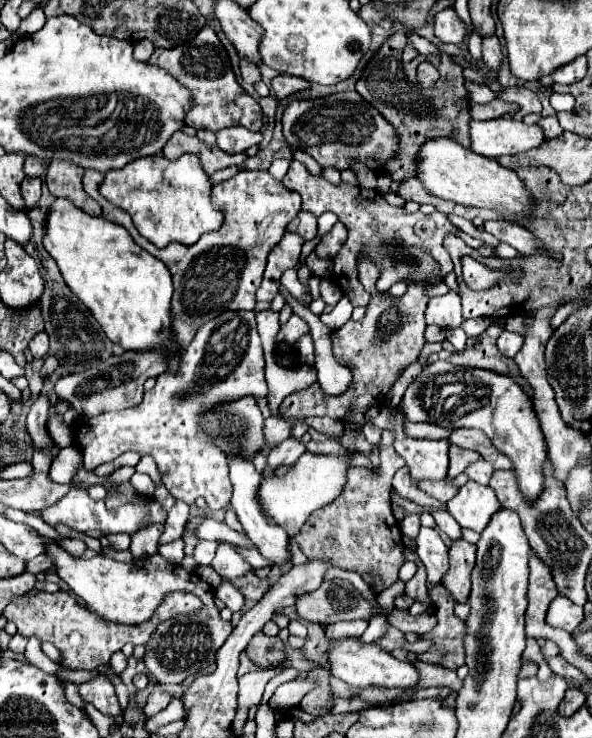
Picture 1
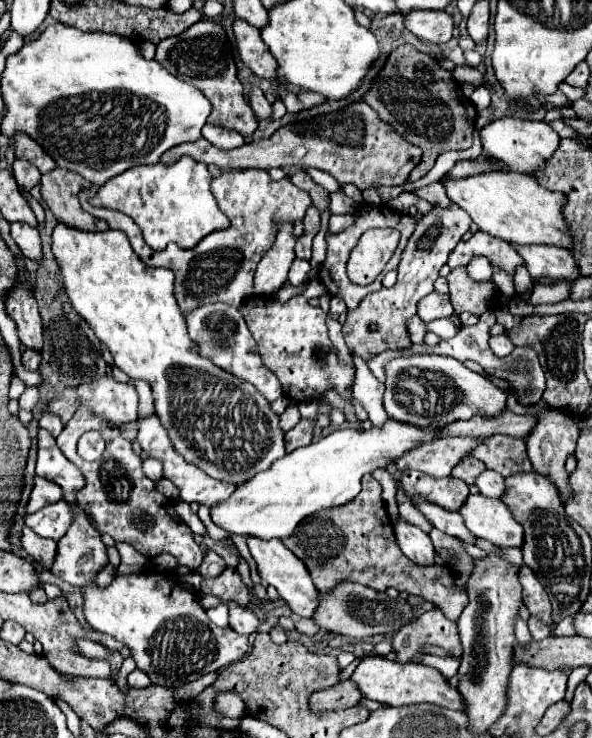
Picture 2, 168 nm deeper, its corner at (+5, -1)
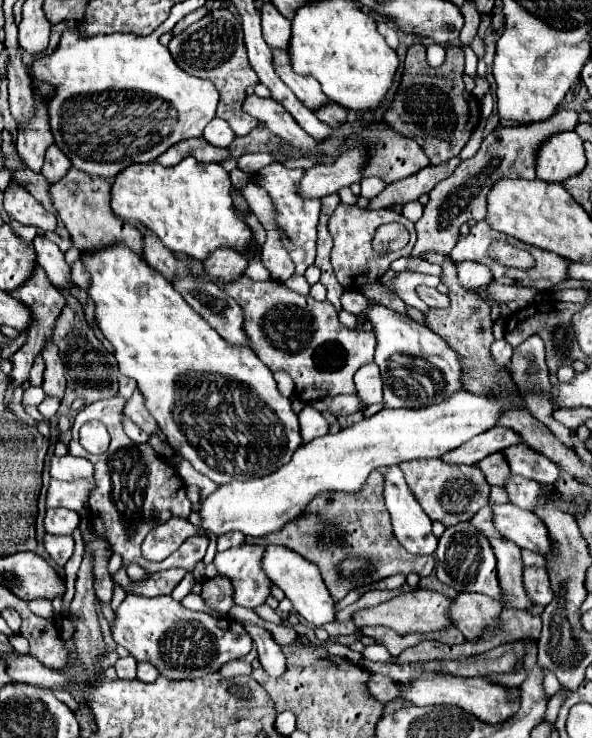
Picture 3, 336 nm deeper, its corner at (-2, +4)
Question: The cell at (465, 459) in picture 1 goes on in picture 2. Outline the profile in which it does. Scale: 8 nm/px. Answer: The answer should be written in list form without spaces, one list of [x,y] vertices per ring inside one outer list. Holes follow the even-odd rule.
[[[468,455],[468,457],[464,457],[464,459],[452,469],[452,477],[462,479],[464,483],[472,485],[474,479],[476,479],[476,475],[480,475],[484,469],[486,469],[486,465],[484,465],[482,461],[478,461],[478,459],[474,459],[474,457]]]

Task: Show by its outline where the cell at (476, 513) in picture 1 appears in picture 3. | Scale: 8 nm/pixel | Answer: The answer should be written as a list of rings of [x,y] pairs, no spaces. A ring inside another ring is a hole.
[[[493,504],[493,512],[499,532],[513,540],[519,548],[537,552],[541,556],[551,552],[553,542],[549,538],[549,530],[535,512],[521,510],[513,504]]]

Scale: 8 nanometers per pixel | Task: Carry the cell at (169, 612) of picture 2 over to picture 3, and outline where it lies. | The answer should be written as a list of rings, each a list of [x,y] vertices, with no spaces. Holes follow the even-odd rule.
[[[129,594],[121,606],[115,612],[115,624],[111,628],[113,640],[121,646],[125,646],[131,656],[137,662],[149,662],[153,664],[161,674],[167,674],[171,678],[185,678],[187,672],[217,672],[225,662],[233,658],[243,658],[251,652],[251,636],[243,628],[243,624],[231,620],[231,618],[213,618],[205,612],[193,612],[181,606],[181,602],[175,602],[171,596],[157,596],[157,598],[145,598]],[[215,640],[219,640],[219,654],[215,654]]]

